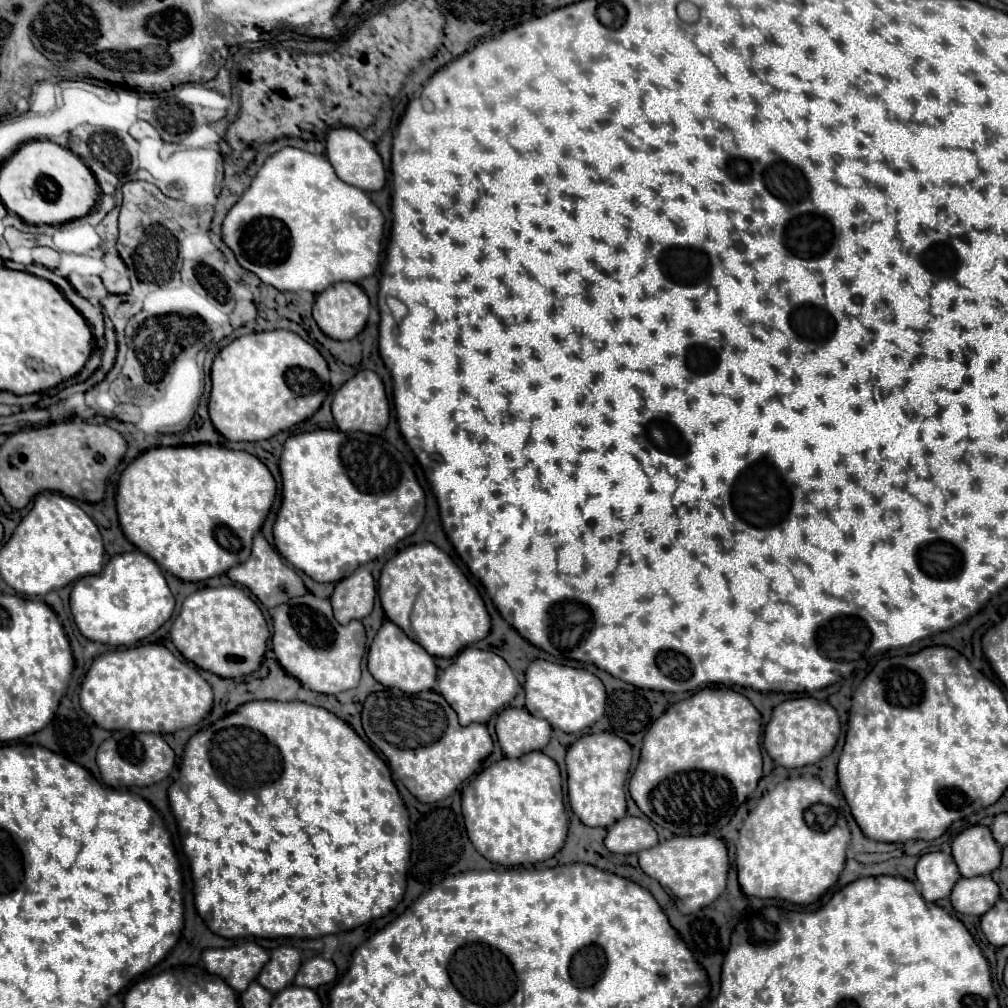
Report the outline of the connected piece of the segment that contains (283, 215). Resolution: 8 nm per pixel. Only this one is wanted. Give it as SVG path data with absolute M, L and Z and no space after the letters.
M289 146L264 162L250 188L226 214L222 224L224 242L234 250L236 260L264 284L272 284L278 290L308 290L314 294L336 282L360 282L372 276L378 266L382 230L384 216L364 190L342 182L324 156Z

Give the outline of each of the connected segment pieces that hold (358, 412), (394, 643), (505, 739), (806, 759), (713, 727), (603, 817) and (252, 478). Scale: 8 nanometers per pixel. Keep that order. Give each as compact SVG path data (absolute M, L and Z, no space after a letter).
M362 370L354 378L350 378L336 392L334 402L332 402L332 414L334 414L334 420L342 432L360 430L360 432L368 432L368 434L382 434L384 428L388 426L390 404L388 404L380 376L372 370Z
M386 620L376 632L370 650L368 650L368 670L384 686L400 688L402 692L424 692L432 690L436 684L436 664L434 658L410 640L396 624Z
M504 708L496 718L496 736L502 752L508 758L520 758L532 750L542 750L552 736L552 726L544 718L532 716L526 708Z
M810 696L792 698L774 708L772 718L764 730L764 748L778 766L798 768L816 764L818 760L828 756L836 746L838 734L840 734L838 712L828 702Z
M702 688L690 698L676 702L650 726L648 740L644 736L640 762L628 784L630 796L654 824L678 836L718 834L730 822L736 808L756 790L762 776L760 720L762 716L754 704L730 688Z
M612 732L586 734L568 746L566 772L568 772L568 800L574 814L586 826L608 828L626 814L624 784L630 772L632 748L626 740Z
M212 444L152 448L140 454L120 476L116 510L126 538L152 556L166 572L186 582L200 582L224 574L250 556L252 538L264 524L276 498L276 480L256 456Z

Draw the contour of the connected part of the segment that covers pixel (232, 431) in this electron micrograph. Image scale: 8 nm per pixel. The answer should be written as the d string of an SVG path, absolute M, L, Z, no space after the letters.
M268 330L240 336L222 348L212 364L212 394L208 402L214 428L232 442L258 442L308 420L330 390L330 370L322 354L290 330Z

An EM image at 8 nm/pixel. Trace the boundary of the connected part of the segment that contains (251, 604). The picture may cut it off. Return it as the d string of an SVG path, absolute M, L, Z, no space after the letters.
M232 584L202 588L190 594L172 624L170 638L178 652L198 668L214 672L222 678L236 678L252 674L260 668L270 630L258 604L246 594L244 588Z

